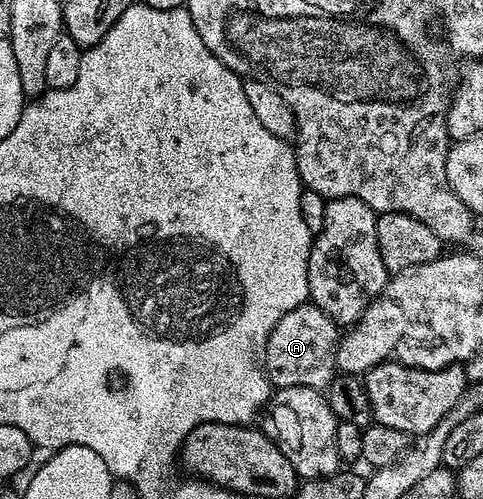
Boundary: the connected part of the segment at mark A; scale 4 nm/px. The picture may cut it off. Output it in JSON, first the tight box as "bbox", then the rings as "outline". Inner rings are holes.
{"bbox":[266,304,338,391],"outline":[[[305,304],[286,312],[270,332],[266,347],[266,373],[273,387],[305,386],[323,391],[328,388],[338,371],[336,347],[338,327],[322,308]]]}

